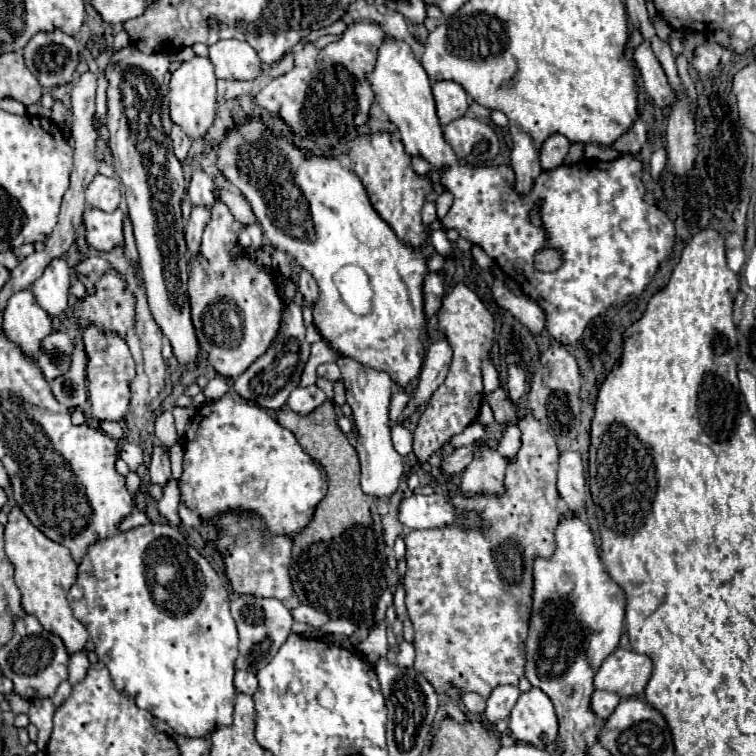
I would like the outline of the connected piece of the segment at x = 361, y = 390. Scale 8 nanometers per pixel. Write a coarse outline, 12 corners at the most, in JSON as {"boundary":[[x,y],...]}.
{"boundary":[[338,355],[352,407],[362,489],[398,489],[402,457],[390,441],[392,379]]}

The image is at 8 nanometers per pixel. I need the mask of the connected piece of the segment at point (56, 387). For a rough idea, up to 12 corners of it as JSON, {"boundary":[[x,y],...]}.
{"boundary":[[76,343],[72,369],[50,381],[56,399],[66,407],[86,403],[82,343]]}

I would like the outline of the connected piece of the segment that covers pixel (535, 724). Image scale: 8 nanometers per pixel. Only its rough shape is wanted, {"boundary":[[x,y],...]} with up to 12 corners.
{"boundary":[[538,687],[520,693],[508,727],[536,747],[558,737],[550,697]]}

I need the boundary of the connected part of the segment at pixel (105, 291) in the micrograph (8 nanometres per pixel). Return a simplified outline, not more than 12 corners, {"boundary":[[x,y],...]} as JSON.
{"boundary":[[118,271],[100,277],[76,307],[82,327],[126,337],[134,295]]}

